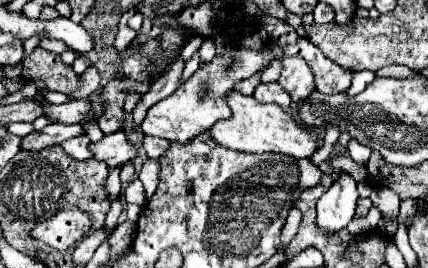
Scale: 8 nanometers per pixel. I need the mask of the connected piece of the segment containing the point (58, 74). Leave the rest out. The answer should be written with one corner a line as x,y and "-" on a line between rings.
35,49
23,59
21,79
41,81
47,91
59,91
71,99
85,99
99,89
99,72
95,67
89,67
83,77
79,77
59,55
43,49

